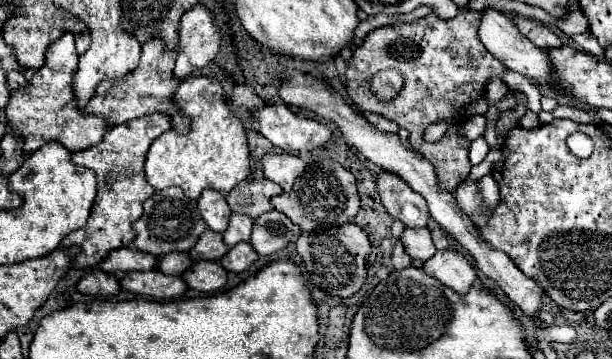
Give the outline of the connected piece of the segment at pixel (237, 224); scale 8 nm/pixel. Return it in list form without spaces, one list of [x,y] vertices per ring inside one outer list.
[[[232,212],[230,224],[228,224],[226,232],[224,232],[224,242],[230,248],[236,246],[238,242],[248,242],[250,240],[250,234],[252,234],[252,226],[254,226],[254,218]]]

